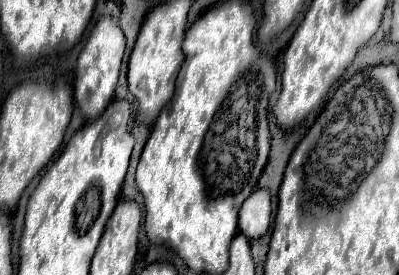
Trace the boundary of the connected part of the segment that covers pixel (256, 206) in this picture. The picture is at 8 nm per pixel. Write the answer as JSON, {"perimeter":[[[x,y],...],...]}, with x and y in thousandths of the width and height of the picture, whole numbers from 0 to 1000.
{"perimeter":[[[639,691],[599,764],[599,836],[624,873],[654,865],[679,815],[679,720],[674,691]]]}

